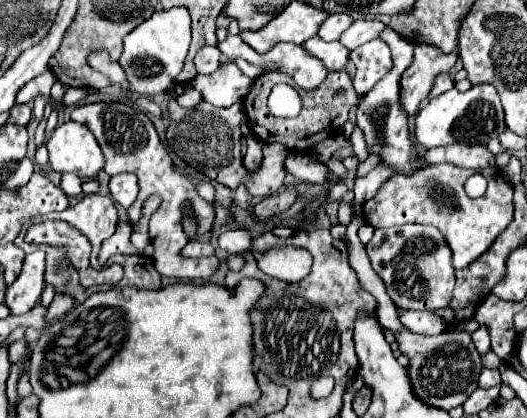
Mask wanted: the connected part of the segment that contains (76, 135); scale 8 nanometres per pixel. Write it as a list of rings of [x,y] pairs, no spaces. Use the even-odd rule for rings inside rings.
[[[73,120],[57,126],[47,140],[49,164],[57,172],[73,172],[79,178],[93,178],[105,166],[103,152],[93,132]]]

